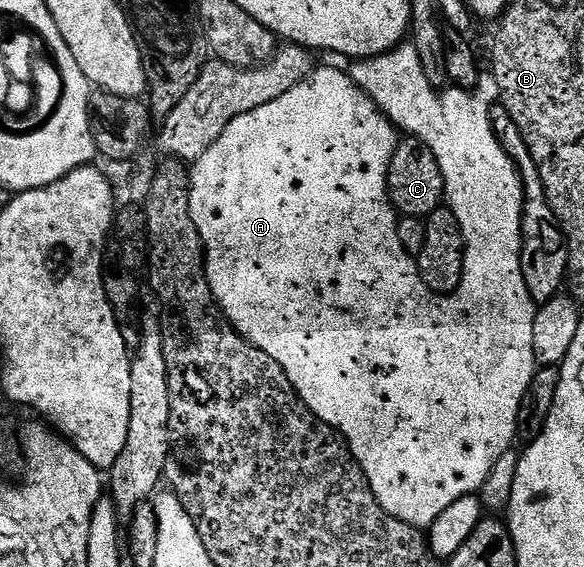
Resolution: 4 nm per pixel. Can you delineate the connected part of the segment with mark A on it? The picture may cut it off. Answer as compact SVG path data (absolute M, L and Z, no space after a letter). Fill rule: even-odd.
M409 41L399 43L376 59L351 62L349 67L351 80L334 67L319 66L282 97L277 97L276 101L268 101L268 105L260 105L260 109L252 109L252 113L236 117L236 121L232 121L232 125L228 125L220 138L189 168L190 212L206 253L206 276L222 314L248 342L256 345L256 349L268 353L272 361L282 366L306 408L345 439L346 446L354 454L364 477L368 477L368 485L372 485L372 493L382 508L408 525L428 529L436 517L448 509L448 505L481 492L488 473L492 473L492 465L496 465L496 461L500 461L500 457L515 446L518 414L534 383L534 370L539 366L532 349L536 304L524 285L522 273L523 176L514 168L509 155L511 152L500 142L496 127L492 125L491 113L496 105L492 99L492 89L486 91L482 87L480 91L475 91L474 88L465 90L454 87L445 96L438 95L439 88L428 81L414 44ZM373 102L403 131L403 136L418 139L439 163L445 202L457 219L465 239L462 280L453 294L431 294L424 289L415 256L409 255L404 245L400 245L400 215L390 202L386 187L389 162L399 145L400 135L374 108Z

